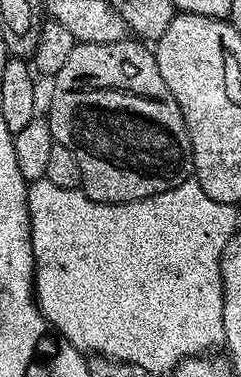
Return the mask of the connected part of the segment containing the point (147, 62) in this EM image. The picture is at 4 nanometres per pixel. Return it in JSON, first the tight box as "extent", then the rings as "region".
{"extent":[47,39,193,205],"region":[[[126,39],[115,43],[74,44],[67,63],[63,63],[63,71],[59,71],[57,76],[52,78],[51,85],[53,85],[53,98],[49,101],[49,113],[47,112],[51,135],[56,144],[67,147],[67,151],[75,155],[81,172],[81,189],[92,201],[105,201],[108,205],[122,205],[125,201],[138,201],[147,199],[151,195],[159,195],[163,191],[171,191],[193,177],[191,139],[181,114],[181,108],[179,103],[175,103],[175,95],[167,91],[167,83],[163,83],[163,75],[159,75],[157,54],[148,44],[137,39]]]}

